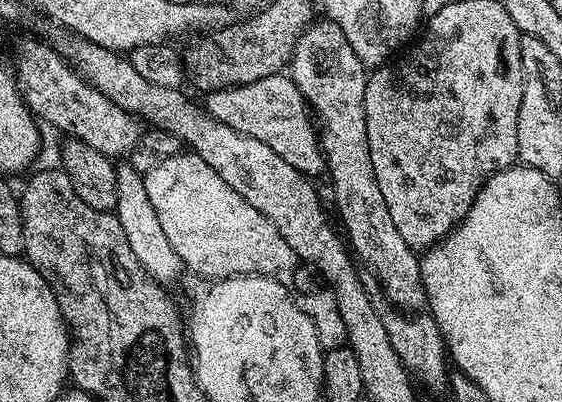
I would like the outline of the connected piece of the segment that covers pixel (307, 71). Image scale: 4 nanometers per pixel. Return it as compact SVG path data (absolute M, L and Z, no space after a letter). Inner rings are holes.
M316 21L300 34L292 51L290 77L294 85L298 85L309 108L314 109L318 120L326 175L332 178L332 195L336 198L336 211L340 214L339 226L355 258L361 264L364 262L367 270L379 279L387 302L402 311L419 312L428 301L422 285L421 256L402 241L402 233L398 233L390 218L390 209L378 189L378 177L374 177L374 165L370 161L364 108L368 75L364 63L358 61L358 53L350 49L346 33L342 33L336 23Z

